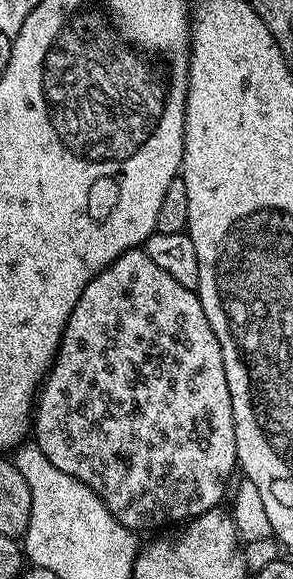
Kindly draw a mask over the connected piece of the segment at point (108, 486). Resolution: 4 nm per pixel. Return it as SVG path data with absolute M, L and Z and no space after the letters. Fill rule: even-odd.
M144 248L128 249L126 253L116 257L104 271L92 277L83 295L79 295L79 303L75 303L67 319L67 327L61 336L53 366L49 368L37 390L31 437L41 448L43 455L47 455L47 459L51 459L55 467L59 467L59 471L67 471L67 475L91 487L91 491L99 495L99 499L107 507L107 511L111 511L115 520L123 527L134 531L157 528L160 530L170 523L184 522L186 519L198 517L208 509L218 508L224 497L226 500L227 490L234 480L233 469L235 473L238 463L235 447L235 415L231 411L231 391L227 387L223 351L219 347L219 339L215 339L215 331L211 331L211 323L207 323L207 315L203 311L200 297L194 290L183 287L183 283L175 283L175 279L171 279L167 271L151 263Z

